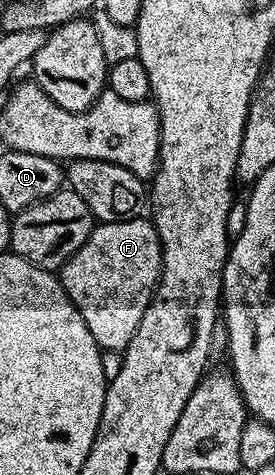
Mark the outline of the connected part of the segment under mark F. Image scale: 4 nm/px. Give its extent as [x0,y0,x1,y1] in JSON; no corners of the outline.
[59,216,161,350]

